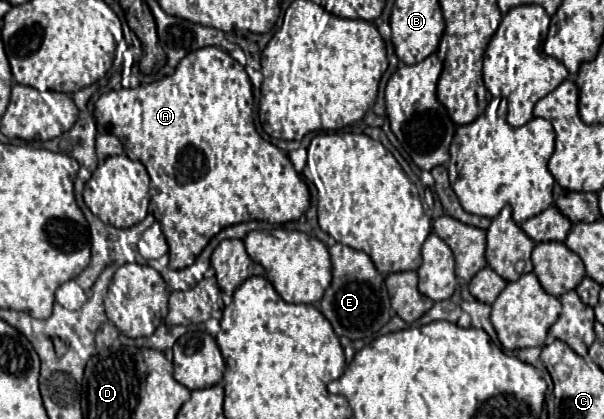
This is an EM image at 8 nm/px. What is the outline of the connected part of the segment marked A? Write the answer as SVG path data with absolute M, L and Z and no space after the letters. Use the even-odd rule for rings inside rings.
M208 46L194 50L180 60L172 76L141 84L138 88L122 88L102 94L94 107L96 122L120 138L124 153L130 159L140 160L146 166L151 180L148 212L162 226L170 246L170 268L174 270L194 264L210 238L226 226L248 220L284 224L298 220L310 206L308 186L300 180L288 156L274 144L262 140L256 132L252 120L254 97L250 78L244 66L222 48Z

